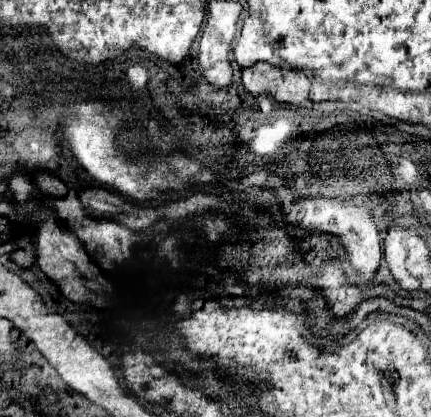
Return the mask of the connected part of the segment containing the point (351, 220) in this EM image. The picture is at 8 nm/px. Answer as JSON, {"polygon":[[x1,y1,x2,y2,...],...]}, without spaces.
{"polygon":[[315,198,315,200,301,200,303,220,291,222,299,224,299,228,315,230,315,232,325,232,341,238,345,252,349,254,349,264,355,270,355,274,371,282,379,270,381,262,381,232,375,224,375,218,369,214,369,208,361,208,357,200,331,200,331,198]]}

